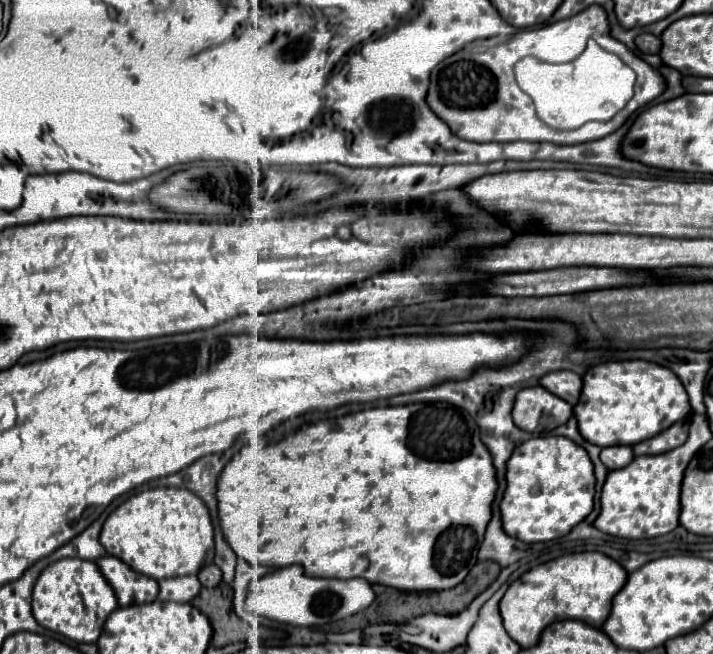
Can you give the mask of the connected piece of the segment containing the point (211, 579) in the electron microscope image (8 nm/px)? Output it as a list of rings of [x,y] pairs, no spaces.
[[[207,564],[199,570],[197,578],[205,588],[215,588],[221,582],[221,570],[215,564]]]

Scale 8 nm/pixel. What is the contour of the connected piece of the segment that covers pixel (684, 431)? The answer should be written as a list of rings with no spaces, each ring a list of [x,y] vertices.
[[[683,418],[681,422],[675,422],[673,426],[669,426],[669,430],[663,430],[661,434],[657,434],[653,438],[635,444],[633,452],[635,452],[635,456],[663,454],[663,452],[669,452],[669,450],[685,444],[687,436],[689,436],[689,420]]]

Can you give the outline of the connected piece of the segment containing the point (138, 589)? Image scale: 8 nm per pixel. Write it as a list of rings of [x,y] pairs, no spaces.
[[[101,556],[95,564],[99,566],[105,580],[111,584],[119,606],[145,604],[145,602],[153,602],[157,598],[157,592],[159,592],[157,580],[131,570],[119,558]]]

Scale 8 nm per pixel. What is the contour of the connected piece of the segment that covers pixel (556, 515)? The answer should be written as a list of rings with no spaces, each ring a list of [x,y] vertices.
[[[563,436],[525,440],[507,462],[507,490],[501,500],[501,522],[507,536],[521,542],[547,542],[571,532],[593,508],[595,474],[585,448]]]

